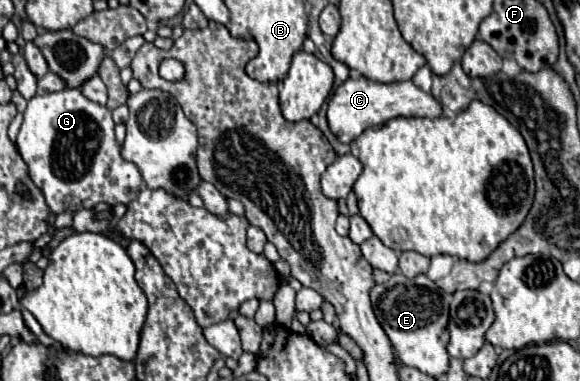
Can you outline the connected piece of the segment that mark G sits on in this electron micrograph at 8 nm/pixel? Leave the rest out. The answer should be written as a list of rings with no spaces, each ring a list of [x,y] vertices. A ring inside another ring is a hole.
[[[81,90],[33,96],[23,112],[17,148],[29,166],[31,180],[43,190],[53,214],[93,208],[99,202],[109,206],[129,204],[143,188],[137,166],[121,156],[121,146],[113,132],[111,110],[97,106],[85,98]]]

